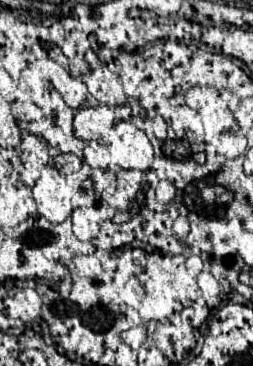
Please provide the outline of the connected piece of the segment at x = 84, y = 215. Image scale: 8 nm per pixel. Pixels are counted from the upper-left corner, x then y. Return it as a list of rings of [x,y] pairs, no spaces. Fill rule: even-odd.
[[[81,189],[76,191],[74,211],[66,221],[72,223],[72,233],[80,241],[90,241],[98,235],[98,200],[95,205],[95,199],[95,195],[88,195]],[[90,201],[92,201],[91,209],[89,208]]]

